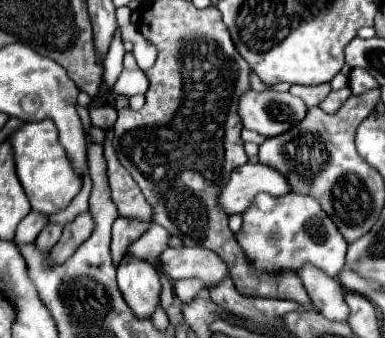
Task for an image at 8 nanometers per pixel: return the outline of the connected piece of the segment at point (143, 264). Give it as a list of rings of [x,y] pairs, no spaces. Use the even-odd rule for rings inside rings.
[[[128,255],[118,265],[118,287],[138,317],[150,317],[160,301],[160,277],[152,263]]]

